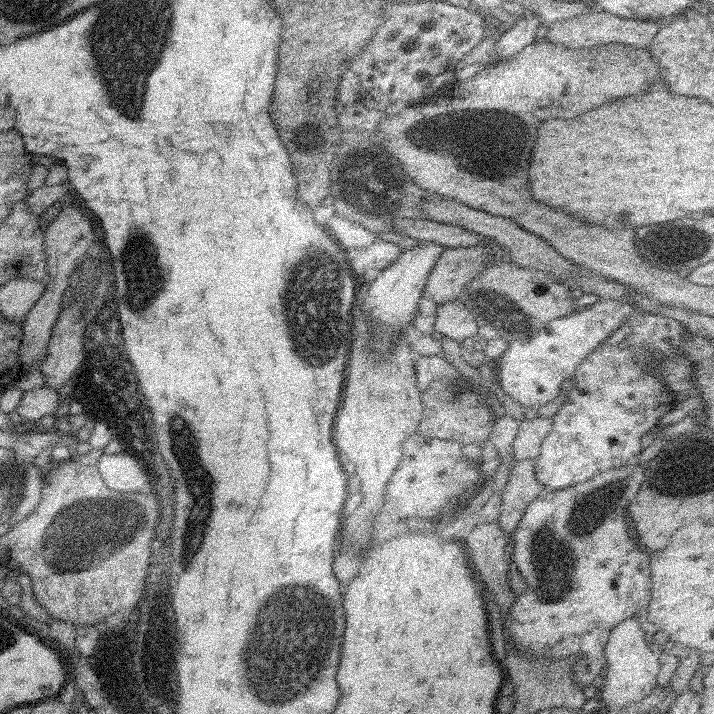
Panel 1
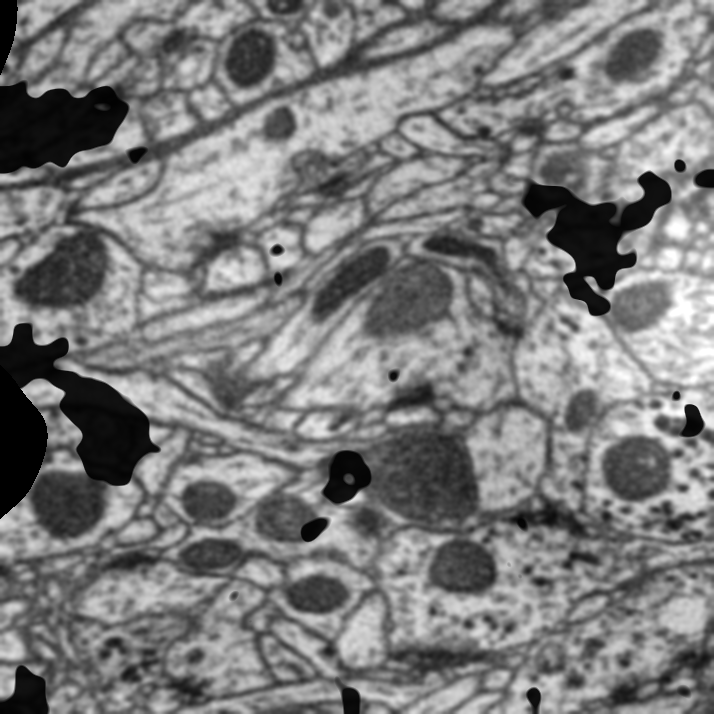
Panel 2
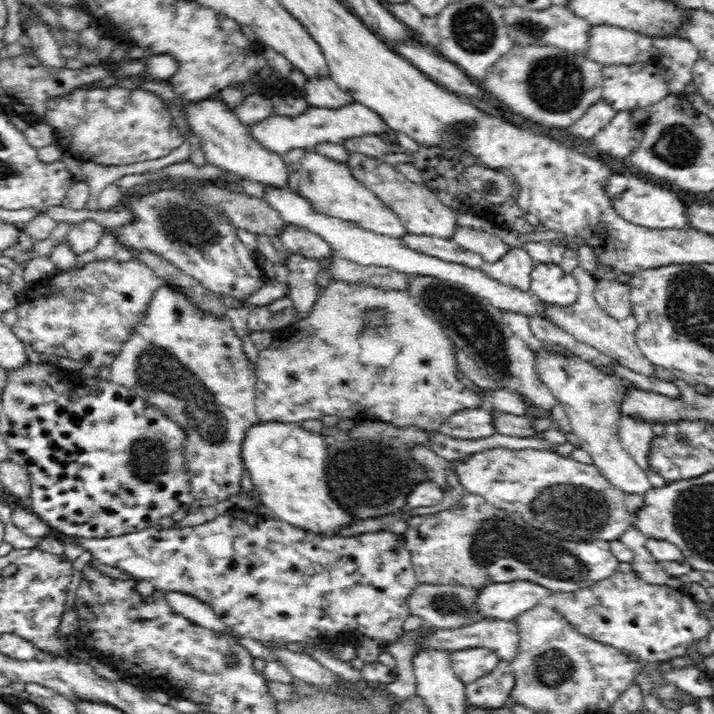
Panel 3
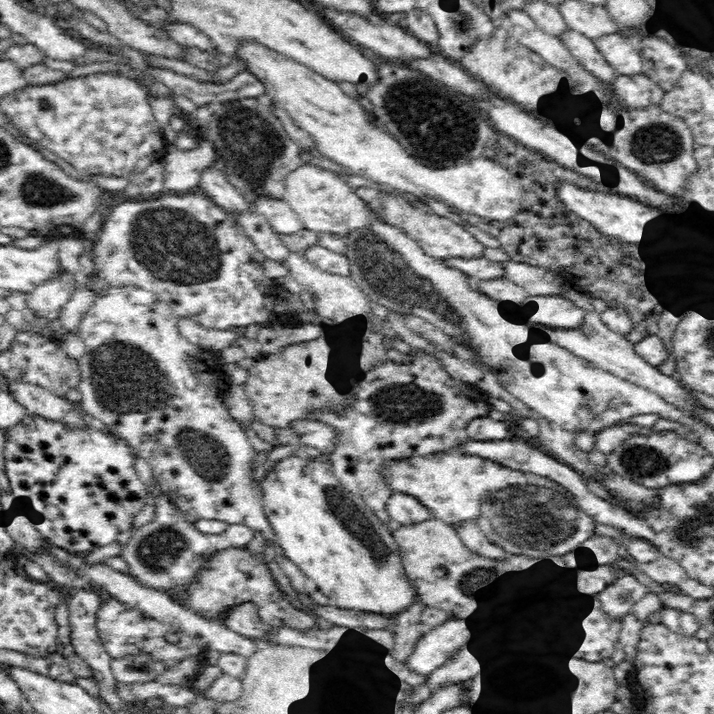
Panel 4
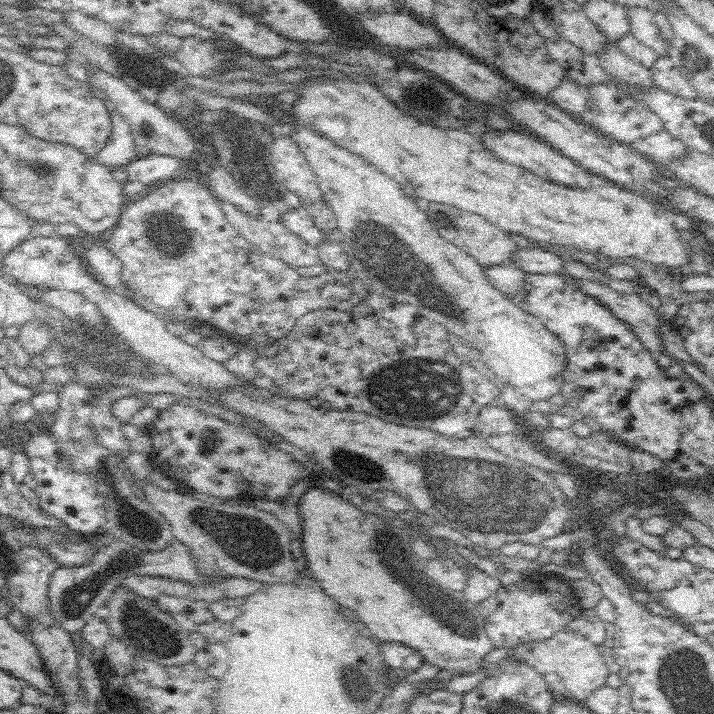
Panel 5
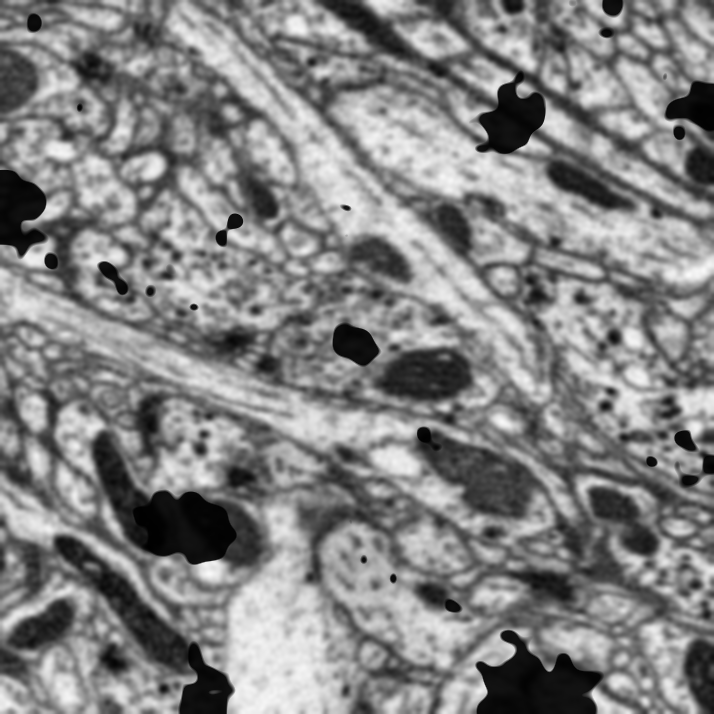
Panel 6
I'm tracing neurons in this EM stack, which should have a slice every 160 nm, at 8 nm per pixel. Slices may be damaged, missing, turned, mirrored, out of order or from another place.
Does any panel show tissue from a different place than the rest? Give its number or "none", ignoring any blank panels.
1

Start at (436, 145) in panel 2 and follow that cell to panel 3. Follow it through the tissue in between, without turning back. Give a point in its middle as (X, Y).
(278, 135)

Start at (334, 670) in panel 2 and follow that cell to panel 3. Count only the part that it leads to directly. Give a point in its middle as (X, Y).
(471, 665)

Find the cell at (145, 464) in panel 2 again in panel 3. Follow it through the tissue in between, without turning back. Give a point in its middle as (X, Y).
(592, 401)

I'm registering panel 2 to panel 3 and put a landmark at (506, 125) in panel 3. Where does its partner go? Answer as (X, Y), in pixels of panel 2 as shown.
(302, 99)

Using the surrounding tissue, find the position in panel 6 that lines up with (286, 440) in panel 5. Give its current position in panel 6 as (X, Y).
(279, 430)

